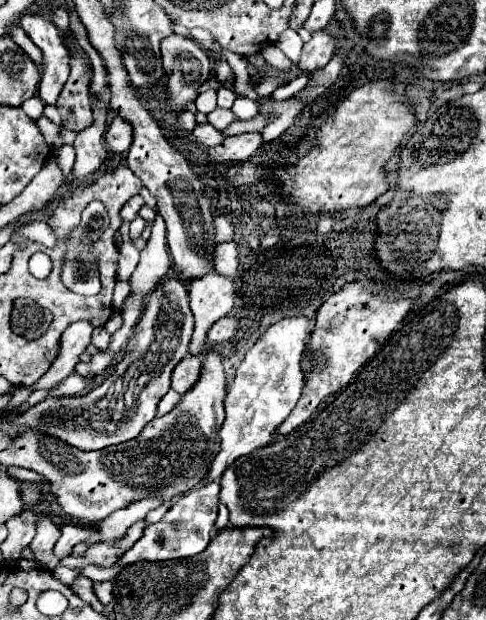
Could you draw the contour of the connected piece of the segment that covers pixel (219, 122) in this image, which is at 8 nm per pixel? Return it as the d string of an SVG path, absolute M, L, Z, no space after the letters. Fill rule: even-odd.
M215 108L213 112L207 114L209 124L213 124L217 130L225 130L231 122L237 120L237 116L233 114L233 110L225 110L225 108Z

